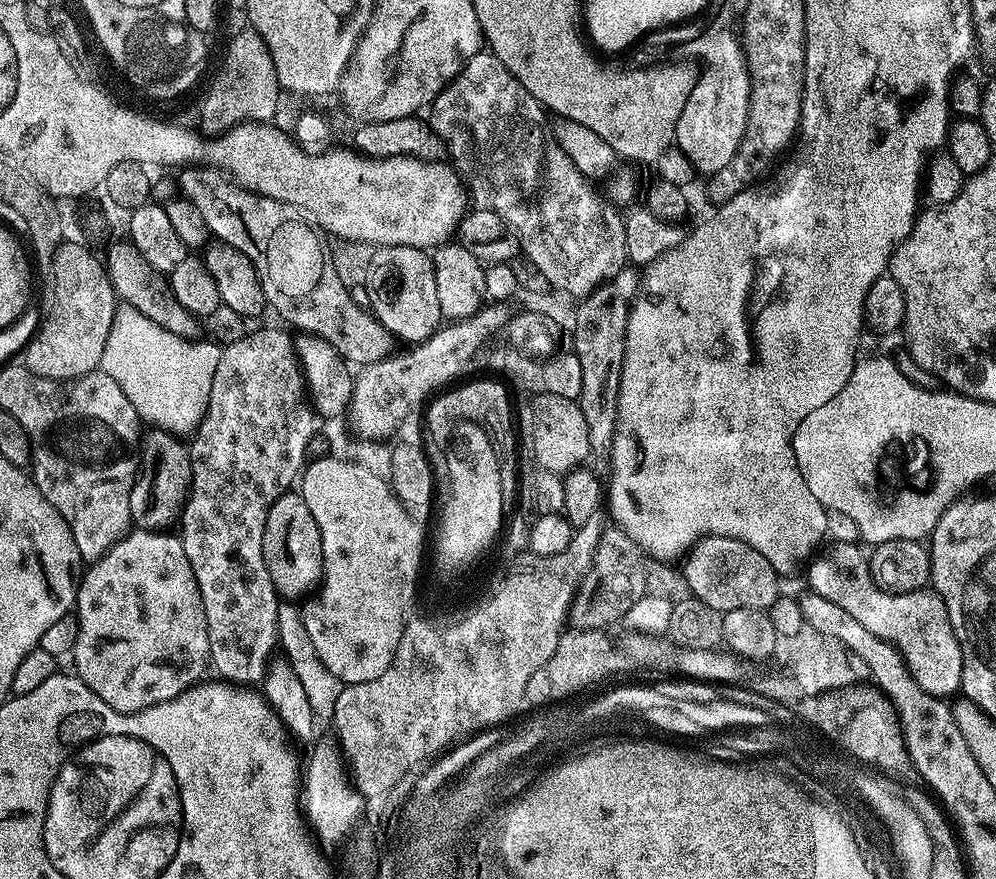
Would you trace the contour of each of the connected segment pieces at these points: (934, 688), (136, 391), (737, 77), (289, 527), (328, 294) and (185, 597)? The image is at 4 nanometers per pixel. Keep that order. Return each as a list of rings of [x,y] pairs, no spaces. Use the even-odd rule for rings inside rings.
[[[832,546],[829,552],[821,551],[807,565],[808,585],[811,591],[822,594],[829,602],[836,602],[862,622],[870,634],[878,634],[902,654],[914,682],[931,696],[952,698],[960,692],[962,678],[962,650],[950,626],[944,599],[934,590],[919,592],[887,592],[874,582],[867,563],[861,560],[844,560],[840,564],[841,549]],[[821,555],[821,556],[820,556]],[[820,556],[820,557],[819,557]]]
[[[120,306],[114,314],[110,338],[106,338],[106,350],[102,350],[100,368],[122,386],[122,394],[130,398],[141,421],[149,420],[149,425],[173,434],[191,434],[206,414],[220,349],[221,345],[204,338],[170,334],[158,322],[150,322],[146,314]]]
[[[724,48],[709,58],[706,67],[697,75],[696,85],[690,90],[690,99],[682,109],[682,118],[678,118],[676,127],[675,147],[680,147],[680,152],[700,172],[711,174],[722,170],[736,154],[746,134],[748,115],[752,102],[752,78],[749,66],[741,49]]]
[[[299,491],[282,493],[268,508],[266,530],[262,534],[262,554],[266,558],[270,578],[281,597],[304,596],[321,583],[324,563],[320,531]]]
[[[184,166],[179,169],[179,195],[185,200],[194,202],[194,207],[202,213],[209,233],[219,243],[242,250],[242,254],[246,254],[246,258],[254,262],[254,270],[262,282],[265,305],[271,311],[273,308],[285,320],[283,321],[285,325],[293,324],[288,326],[297,333],[317,336],[330,342],[330,346],[334,346],[334,350],[340,355],[341,361],[363,366],[385,360],[393,351],[394,338],[380,325],[379,320],[367,307],[354,302],[350,290],[338,278],[332,261],[333,249],[329,245],[324,245],[326,236],[320,225],[298,206],[269,196],[257,196],[255,192],[247,192],[239,184],[230,182],[223,171],[220,173],[212,168],[196,167],[200,166]]]
[[[136,528],[123,536],[114,547],[102,558],[91,561],[83,569],[78,580],[76,590],[76,603],[74,605],[74,615],[80,624],[80,633],[76,639],[76,645],[72,647],[70,660],[76,663],[75,675],[80,677],[81,682],[90,686],[106,706],[110,706],[119,712],[141,712],[154,706],[162,704],[167,700],[174,700],[183,695],[185,691],[195,688],[197,684],[205,679],[204,671],[207,673],[210,668],[210,634],[206,626],[206,610],[202,604],[202,594],[198,588],[198,582],[194,578],[194,570],[190,570],[190,558],[186,558],[186,550],[182,546],[179,535],[168,530],[149,530],[146,528]]]

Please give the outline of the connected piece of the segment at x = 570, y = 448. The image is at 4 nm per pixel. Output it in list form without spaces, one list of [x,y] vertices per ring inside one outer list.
[[[537,392],[529,404],[519,405],[518,432],[528,443],[534,459],[545,472],[569,474],[576,471],[589,459],[590,434],[586,430],[586,418],[579,403],[570,398],[558,398],[558,394]]]

